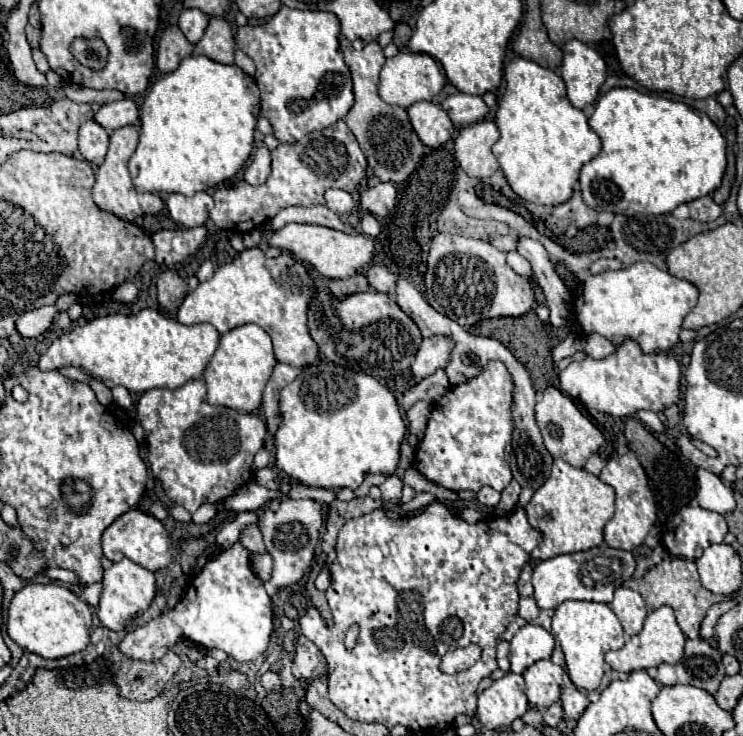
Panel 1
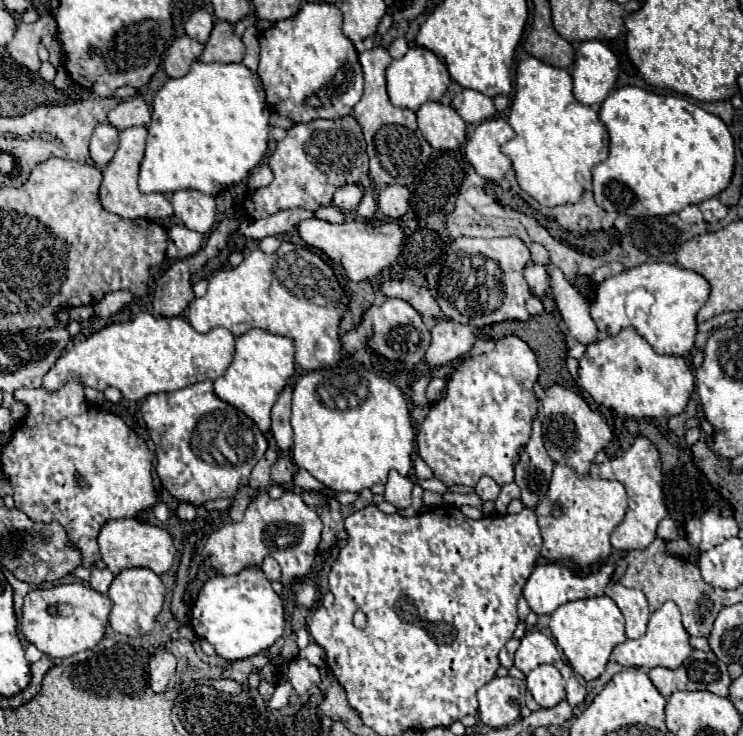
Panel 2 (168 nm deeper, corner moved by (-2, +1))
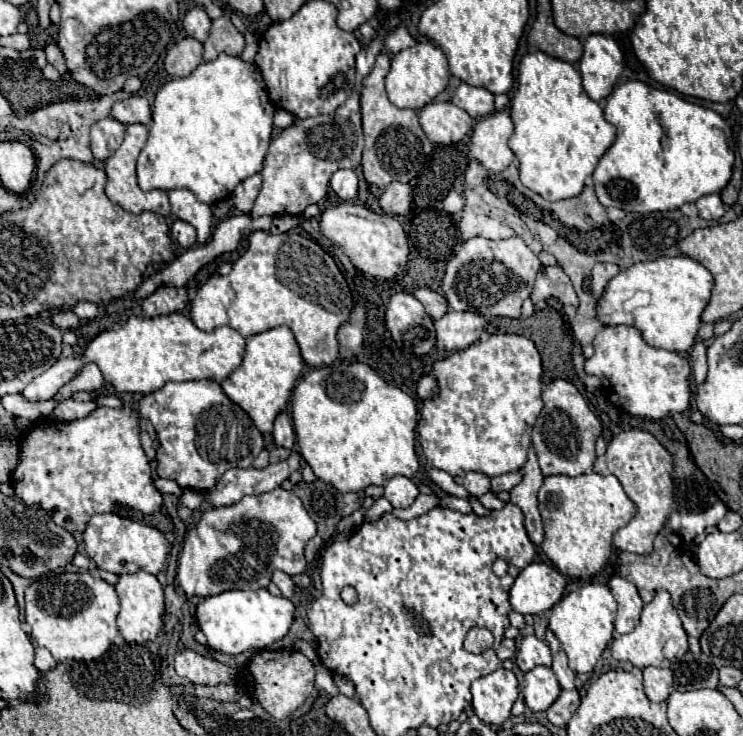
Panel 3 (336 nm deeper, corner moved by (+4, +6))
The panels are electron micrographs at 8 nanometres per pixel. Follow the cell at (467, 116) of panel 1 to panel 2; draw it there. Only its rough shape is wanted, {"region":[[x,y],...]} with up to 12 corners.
{"region":[[470,89],[452,107],[470,125],[496,115],[492,97]]}

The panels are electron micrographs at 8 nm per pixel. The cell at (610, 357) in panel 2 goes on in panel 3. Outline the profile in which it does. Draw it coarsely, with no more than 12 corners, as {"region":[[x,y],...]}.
{"region":[[632,326],[596,334],[588,376],[652,420],[688,410],[686,358]]}

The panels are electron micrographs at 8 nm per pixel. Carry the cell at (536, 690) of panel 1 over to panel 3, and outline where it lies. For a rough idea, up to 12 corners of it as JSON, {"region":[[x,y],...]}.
{"region":[[548,666],[524,674],[524,700],[534,712],[560,696]]}

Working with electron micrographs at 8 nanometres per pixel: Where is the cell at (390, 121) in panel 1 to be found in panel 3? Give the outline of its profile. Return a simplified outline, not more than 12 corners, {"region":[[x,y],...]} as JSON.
{"region":[[382,52],[362,80],[368,184],[410,182],[432,152],[414,110],[384,88]]}

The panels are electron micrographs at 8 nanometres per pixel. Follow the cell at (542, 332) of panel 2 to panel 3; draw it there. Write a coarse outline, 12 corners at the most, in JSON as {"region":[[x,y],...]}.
{"region":[[554,308],[494,318],[490,334],[520,334],[542,356],[544,382],[576,382],[572,338]]}

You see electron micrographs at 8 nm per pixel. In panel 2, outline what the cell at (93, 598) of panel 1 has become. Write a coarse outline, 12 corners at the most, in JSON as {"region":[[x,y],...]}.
{"region":[[94,569],[90,585],[106,593],[114,575],[108,569]]}

